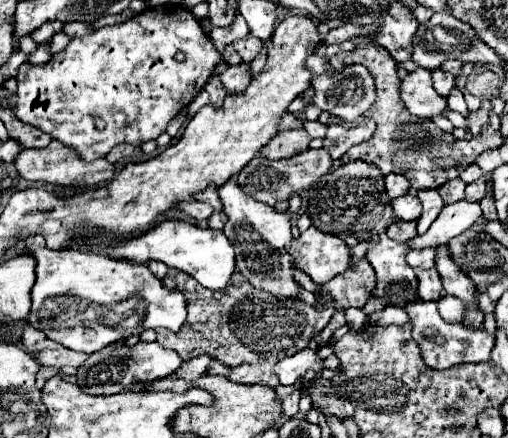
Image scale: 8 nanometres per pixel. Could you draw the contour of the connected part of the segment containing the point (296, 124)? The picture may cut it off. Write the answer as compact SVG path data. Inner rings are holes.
M288 113L288 117L282 117L282 121L280 121L276 137L268 145L262 147L260 155L266 159L288 159L288 157L308 149L310 141L312 141L312 137L304 131L302 119Z

